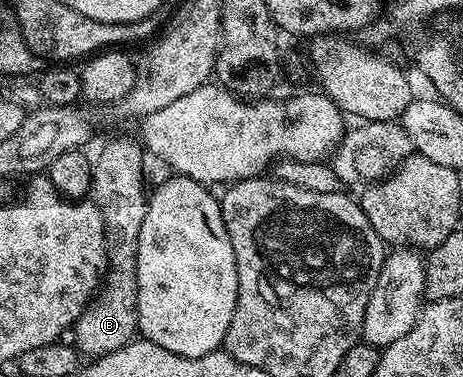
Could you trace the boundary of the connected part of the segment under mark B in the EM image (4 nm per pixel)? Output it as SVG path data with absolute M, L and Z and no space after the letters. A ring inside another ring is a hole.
M119 138L116 142L111 142L103 151L100 152L99 158L97 154L97 169L95 170L95 185L93 187L93 200L98 203L103 213L103 219L105 220L105 228L107 229L107 261L109 263L108 271L105 275L105 281L101 287L101 293L92 301L91 305L84 310L82 316L76 320L73 327L73 345L80 355L88 356L91 360L106 357L107 354L113 354L125 348L130 342L136 341L139 334L139 312L137 310L137 246L139 244L139 233L141 232L141 224L145 224L145 212L147 211L147 203L149 201L149 190L143 187L143 158L145 159L145 150L138 141L130 142L127 138Z

